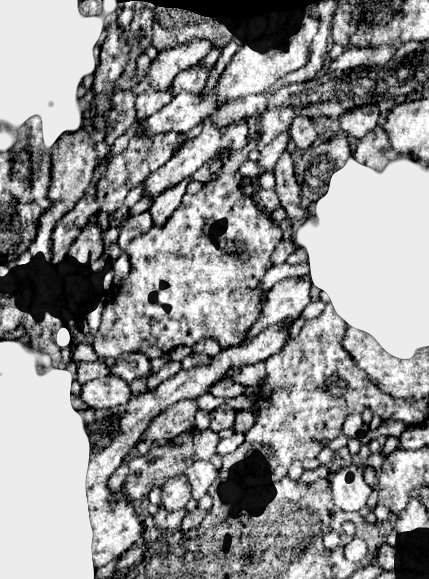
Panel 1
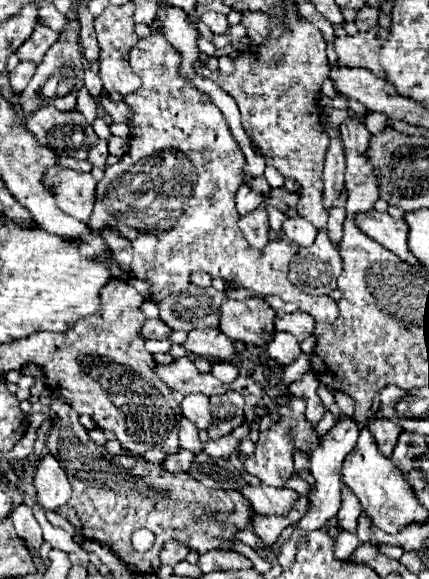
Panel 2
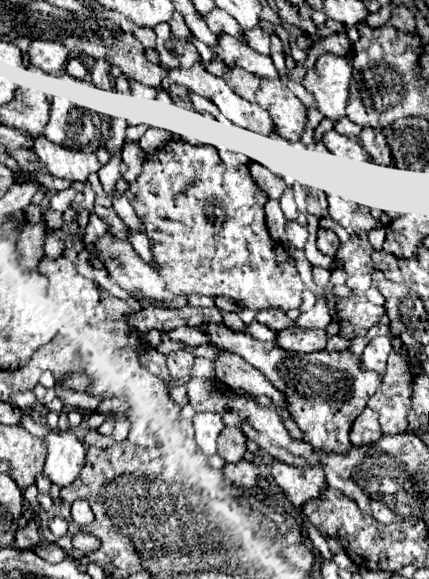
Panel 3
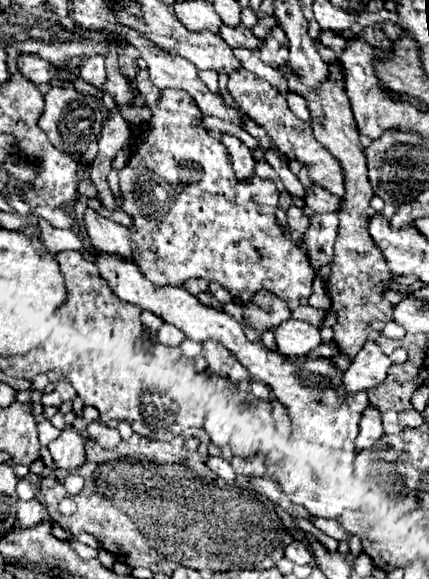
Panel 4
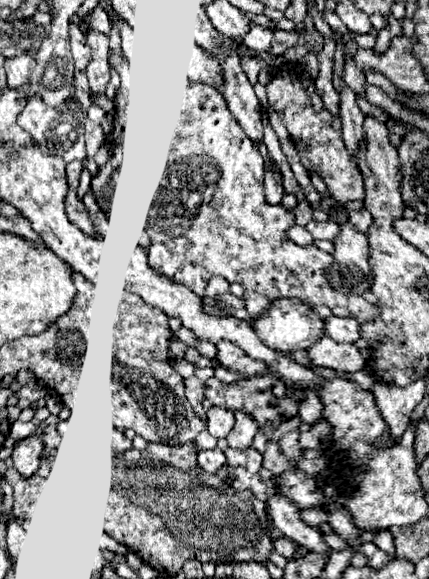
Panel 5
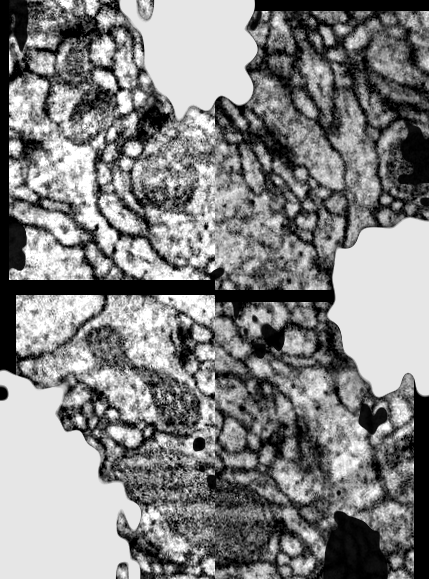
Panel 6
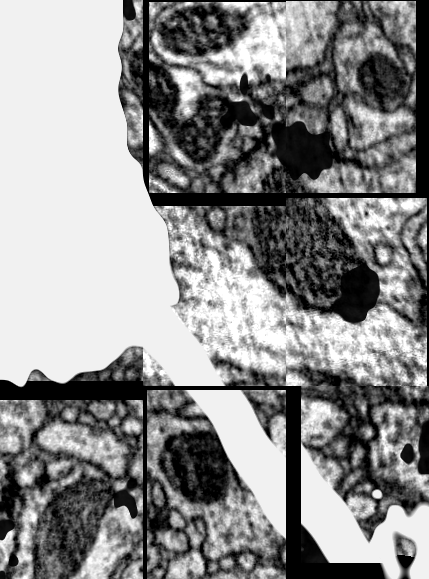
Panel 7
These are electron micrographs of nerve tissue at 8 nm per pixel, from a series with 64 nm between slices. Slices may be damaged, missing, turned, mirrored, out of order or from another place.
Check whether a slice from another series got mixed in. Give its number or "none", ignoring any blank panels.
7

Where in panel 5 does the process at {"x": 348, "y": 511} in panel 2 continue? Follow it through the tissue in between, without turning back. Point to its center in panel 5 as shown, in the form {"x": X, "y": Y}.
{"x": 385, "y": 542}

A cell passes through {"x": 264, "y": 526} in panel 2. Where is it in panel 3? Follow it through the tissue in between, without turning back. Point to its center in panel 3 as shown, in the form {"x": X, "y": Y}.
{"x": 302, "y": 556}

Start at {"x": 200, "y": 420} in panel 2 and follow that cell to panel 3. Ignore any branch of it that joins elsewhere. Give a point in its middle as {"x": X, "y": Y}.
{"x": 209, "y": 425}

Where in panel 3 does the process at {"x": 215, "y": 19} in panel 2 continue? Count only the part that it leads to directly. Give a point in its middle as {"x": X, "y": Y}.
{"x": 258, "y": 38}

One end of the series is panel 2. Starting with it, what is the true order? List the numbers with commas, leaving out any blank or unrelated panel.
2, 5, 6, 4, 1, 3

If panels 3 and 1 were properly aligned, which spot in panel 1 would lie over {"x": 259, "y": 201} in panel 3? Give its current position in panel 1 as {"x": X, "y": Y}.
{"x": 141, "y": 246}

